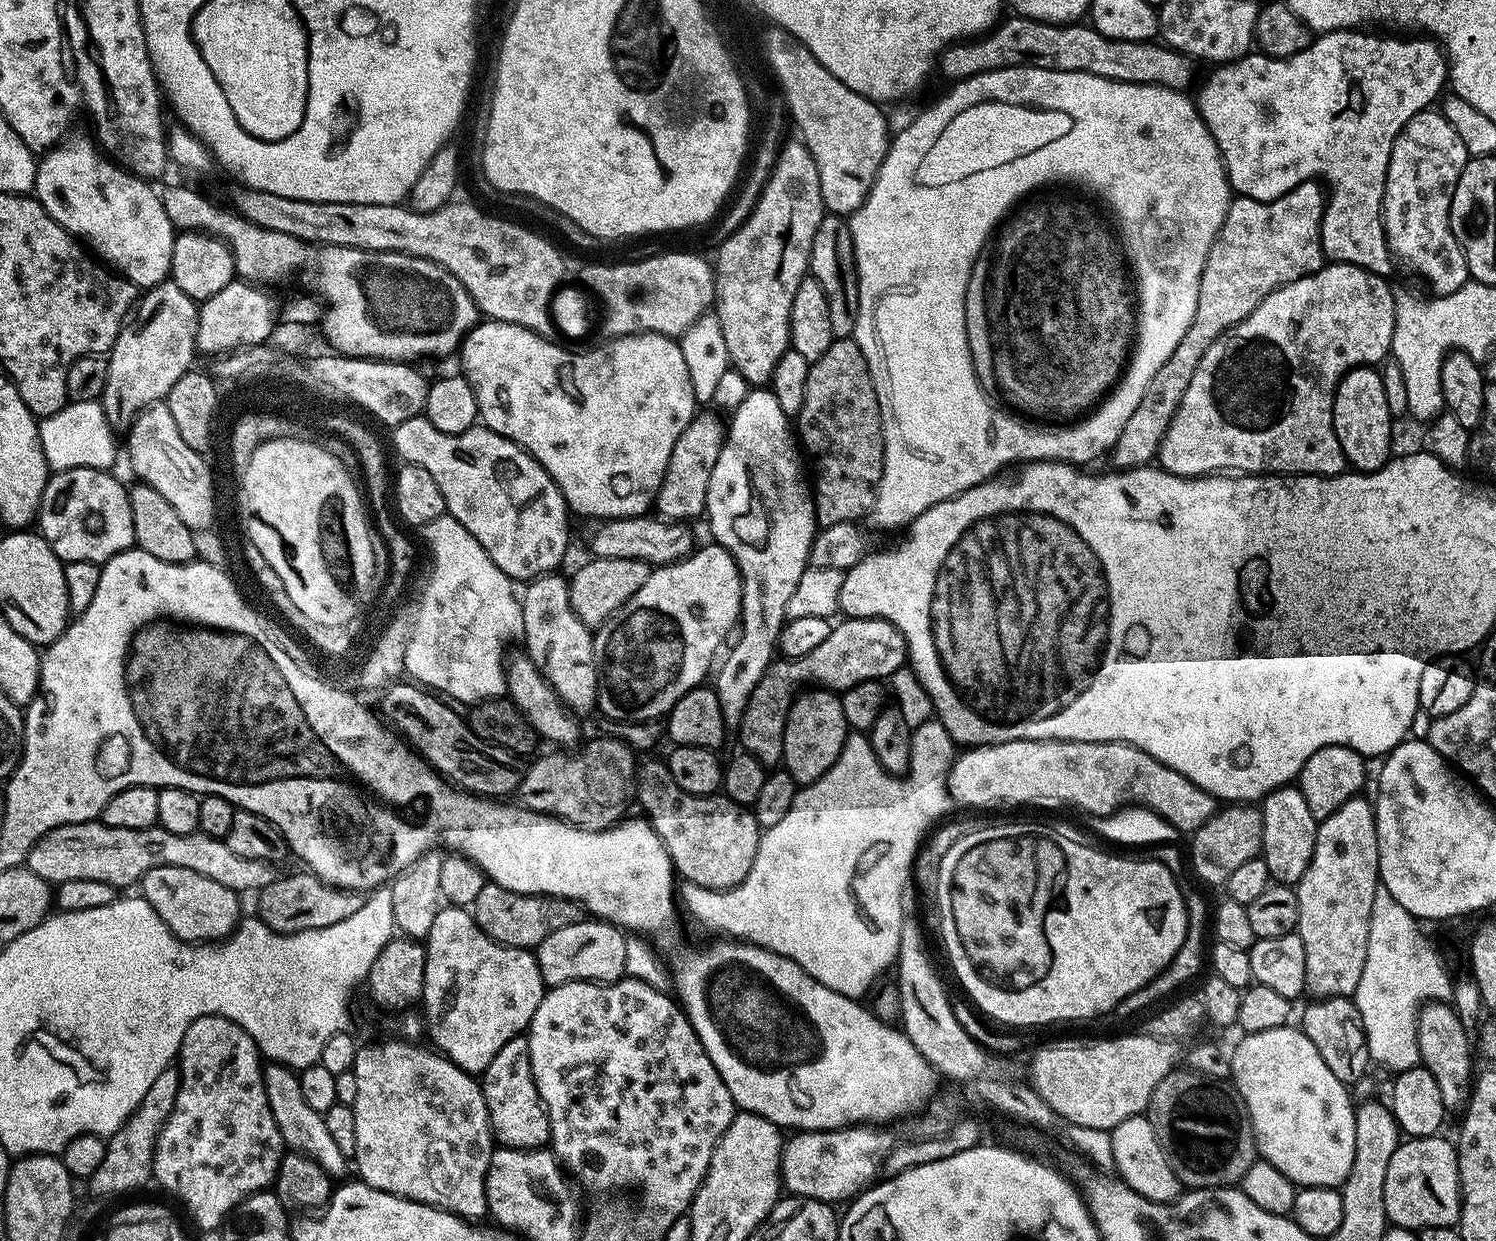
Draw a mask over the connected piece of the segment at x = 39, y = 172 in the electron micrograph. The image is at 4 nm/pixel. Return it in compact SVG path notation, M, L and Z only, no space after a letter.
M67 137L49 149L37 163L34 195L59 225L77 238L94 242L95 255L120 271L139 289L163 283L171 273L176 229L166 214L163 197L149 181L125 171L112 161L89 137Z

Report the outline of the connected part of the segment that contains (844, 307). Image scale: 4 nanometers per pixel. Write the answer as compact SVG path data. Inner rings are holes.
M825 214L818 230L808 259L810 275L826 292L826 306L830 306L830 330L833 337L848 338L856 331L858 314L858 278L856 277L856 259L852 235L848 229L848 220L835 214Z

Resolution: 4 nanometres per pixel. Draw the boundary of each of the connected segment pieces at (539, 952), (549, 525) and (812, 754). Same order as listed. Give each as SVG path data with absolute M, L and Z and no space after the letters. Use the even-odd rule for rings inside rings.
M585 918L562 929L550 930L534 949L534 955L548 988L557 988L575 980L612 984L625 975L626 936L617 925L606 920Z
M421 414L391 429L392 444L403 463L422 466L438 482L447 515L453 516L490 554L494 566L514 582L536 580L555 573L568 552L568 516L570 509L564 495L548 471L522 446L510 438L483 426L467 428L462 434L446 434Z
M804 690L792 701L788 721L784 727L783 767L793 776L797 785L813 784L838 758L844 739L850 735L842 714L840 696L827 690Z

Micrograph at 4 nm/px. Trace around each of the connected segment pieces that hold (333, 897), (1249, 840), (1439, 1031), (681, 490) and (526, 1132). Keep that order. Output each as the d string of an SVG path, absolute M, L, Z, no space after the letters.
M299 870L293 876L281 875L274 882L270 882L265 888L259 889L258 897L260 901L257 902L256 908L258 911L258 918L270 930L278 933L286 932L301 932L302 930L318 930L322 926L334 926L334 922L342 922L346 918L350 918L350 914L354 914L357 910L362 910L365 897L359 896L358 893L352 892L351 887L337 888L334 884L327 884L322 882L311 872L307 870Z
M1224 806L1212 819L1206 821L1191 837L1192 868L1200 880L1208 884L1227 885L1230 874L1242 866L1242 862L1257 859L1262 852L1264 817L1256 806Z
M1433 1002L1425 1004L1420 1010L1420 1017L1416 1023L1416 1037L1418 1038L1418 1050L1420 1051L1420 1064L1430 1074L1434 1074L1434 1082L1438 1082L1438 1094L1442 1094L1442 1102L1449 1113L1459 1113L1467 1105L1469 1096L1472 1095L1474 1083L1474 1067L1472 1068L1472 1052L1474 1056L1474 1044L1468 1041L1468 1032L1460 1021L1458 1013L1452 1009L1448 1002Z
M697 411L686 426L686 430L678 434L678 442L674 442L666 474L662 478L654 501L655 515L662 521L691 522L695 516L705 515L708 507L710 474L714 474L714 465L718 463L718 454L722 450L726 435L725 421L720 421L715 416L717 413L712 412Z
M523 1035L515 1036L506 1042L506 1046L502 1046L502 1050L498 1050L498 1054L494 1054L494 1062L490 1062L488 1071L483 1073L482 1087L497 1145L506 1148L544 1148L551 1141L550 1122L532 1077L528 1041Z

